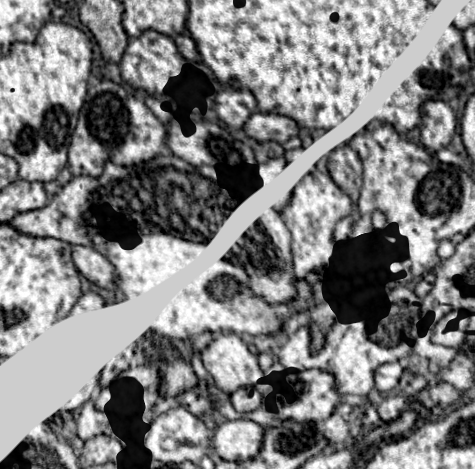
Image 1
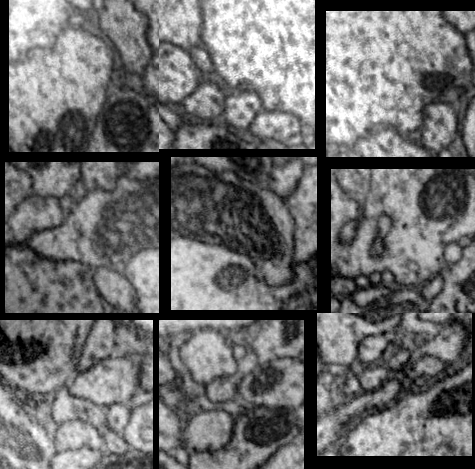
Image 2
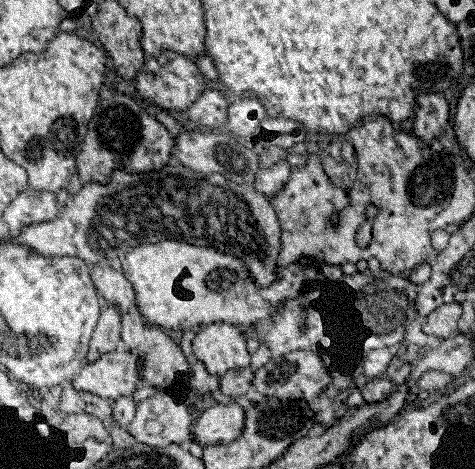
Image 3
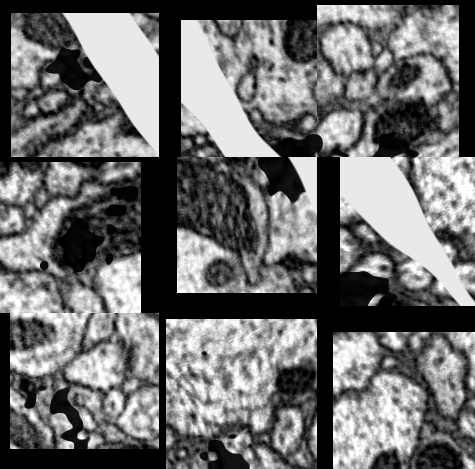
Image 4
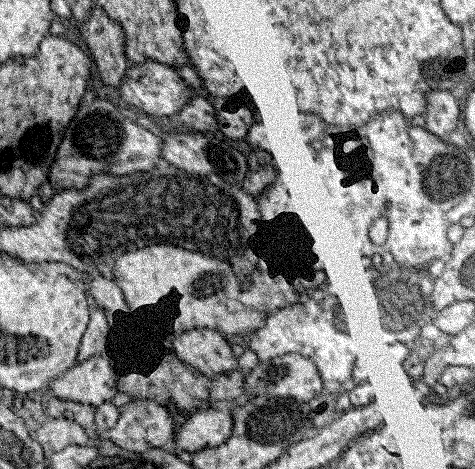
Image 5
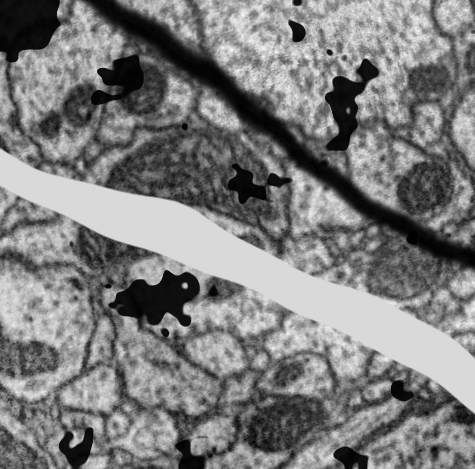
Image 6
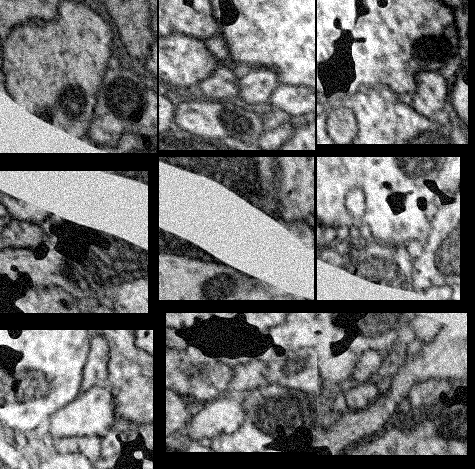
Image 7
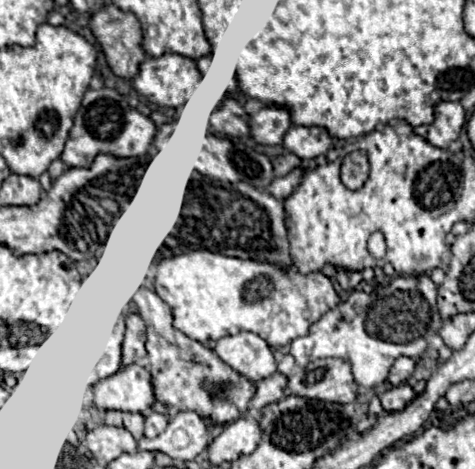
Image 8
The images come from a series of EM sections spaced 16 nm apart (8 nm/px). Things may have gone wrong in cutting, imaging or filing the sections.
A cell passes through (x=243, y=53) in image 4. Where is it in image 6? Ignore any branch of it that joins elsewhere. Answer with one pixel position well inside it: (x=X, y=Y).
(x=401, y=197)

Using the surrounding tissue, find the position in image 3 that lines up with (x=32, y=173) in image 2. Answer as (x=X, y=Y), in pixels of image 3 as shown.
(x=27, y=168)

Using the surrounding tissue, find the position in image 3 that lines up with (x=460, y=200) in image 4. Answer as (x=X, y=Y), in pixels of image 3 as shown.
(x=260, y=63)

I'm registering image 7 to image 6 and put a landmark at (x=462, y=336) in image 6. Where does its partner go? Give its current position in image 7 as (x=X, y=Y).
(x=422, y=385)

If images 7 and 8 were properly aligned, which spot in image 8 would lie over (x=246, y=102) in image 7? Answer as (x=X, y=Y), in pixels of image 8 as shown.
(x=257, y=143)

